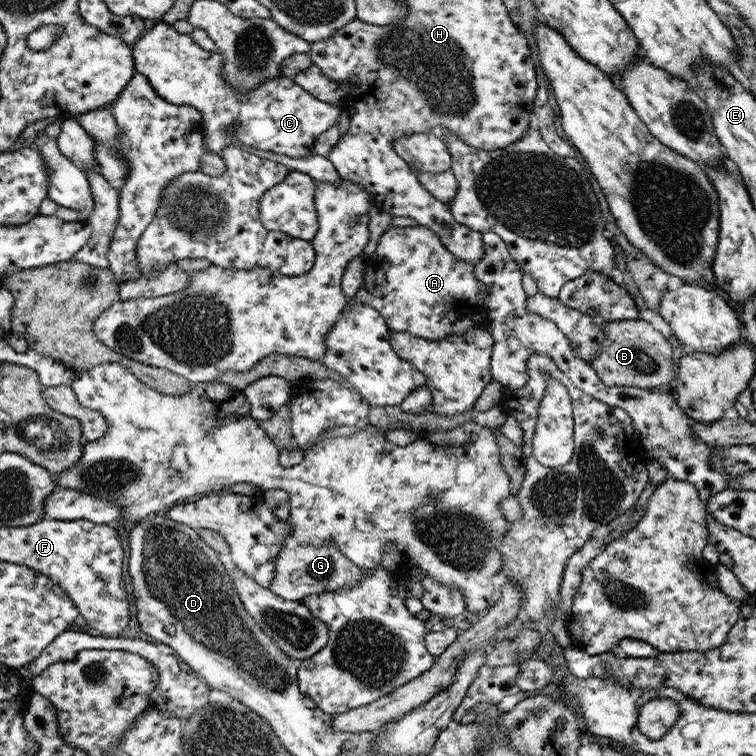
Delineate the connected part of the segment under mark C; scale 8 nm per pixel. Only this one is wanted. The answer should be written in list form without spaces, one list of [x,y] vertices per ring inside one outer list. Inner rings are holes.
[[[154,21],[131,49],[135,72],[142,73],[156,94],[170,104],[191,106],[202,115],[202,132],[205,149],[223,155],[228,145],[241,142],[258,150],[285,154],[290,158],[306,158],[313,154],[316,139],[337,124],[342,105],[322,102],[306,92],[290,77],[280,75],[265,80],[247,93],[235,91],[223,77],[224,60],[220,54],[204,50],[193,41],[191,34],[178,33],[172,24]]]

